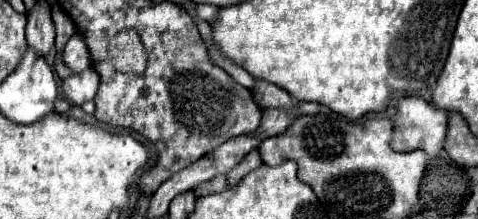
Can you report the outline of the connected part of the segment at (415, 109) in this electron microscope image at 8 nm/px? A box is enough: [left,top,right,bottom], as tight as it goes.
[390,95,446,157]

